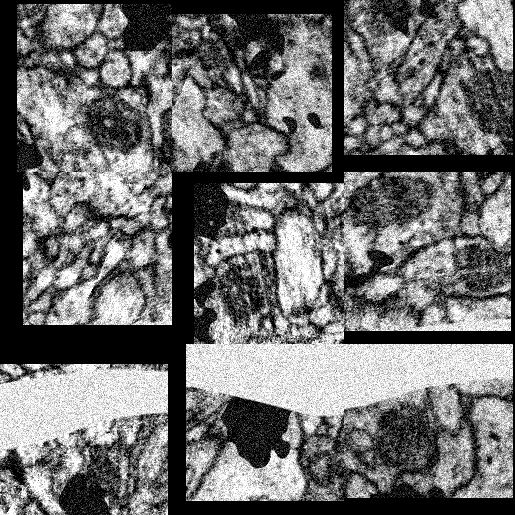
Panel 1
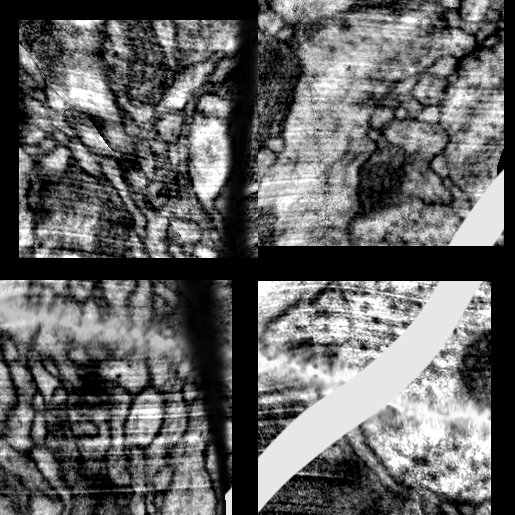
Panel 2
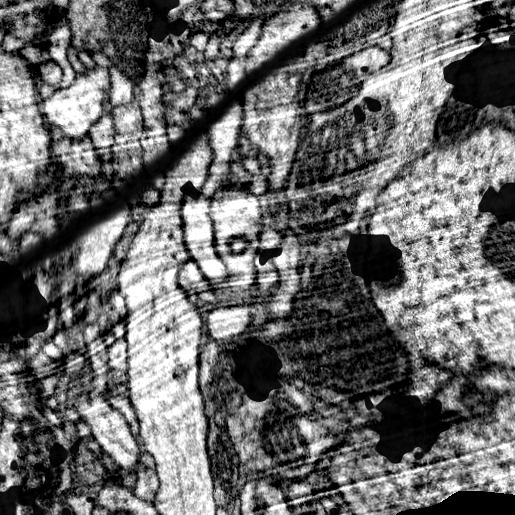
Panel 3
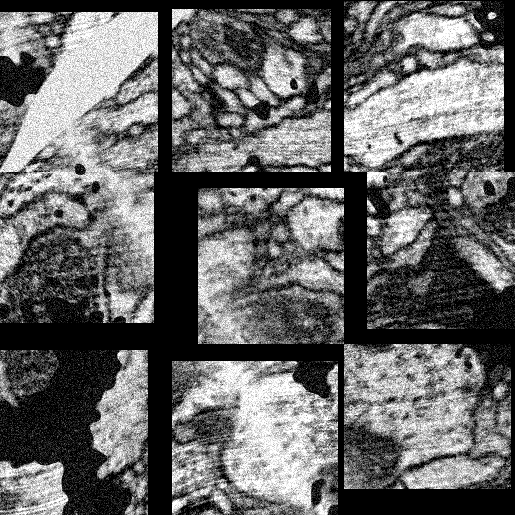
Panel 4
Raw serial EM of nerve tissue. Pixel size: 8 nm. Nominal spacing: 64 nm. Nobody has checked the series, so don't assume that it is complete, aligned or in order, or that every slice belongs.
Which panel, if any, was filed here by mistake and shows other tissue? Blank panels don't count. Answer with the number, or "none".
1

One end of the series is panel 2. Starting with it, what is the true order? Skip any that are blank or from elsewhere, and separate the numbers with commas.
2, 3, 4

